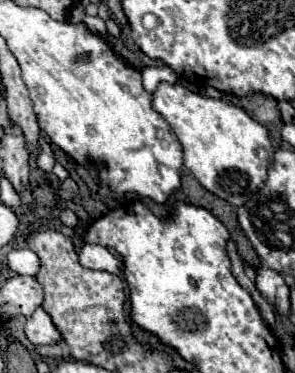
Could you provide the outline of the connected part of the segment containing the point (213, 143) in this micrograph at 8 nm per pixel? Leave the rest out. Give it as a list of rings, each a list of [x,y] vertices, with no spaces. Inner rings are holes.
[[[161,81],[153,93],[153,109],[161,113],[165,121],[171,125],[171,129],[175,131],[183,147],[183,165],[193,173],[193,177],[207,191],[229,201],[231,205],[243,205],[247,201],[247,195],[257,191],[261,181],[265,181],[269,161],[273,161],[273,145],[267,129],[261,123],[253,121],[241,107],[235,107],[221,99],[211,99],[193,93],[183,85],[169,85],[167,81]]]

